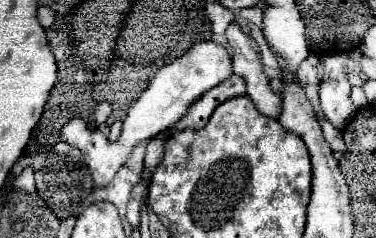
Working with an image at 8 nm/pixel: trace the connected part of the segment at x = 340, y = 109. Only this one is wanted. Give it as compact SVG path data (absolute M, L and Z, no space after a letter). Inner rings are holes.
M341 53L337 57L329 57L329 59L321 59L325 73L323 73L323 81L319 85L319 97L321 97L321 107L325 117L337 127L343 129L345 121L355 115L355 105L349 97L351 85L347 81L347 67L349 55Z

